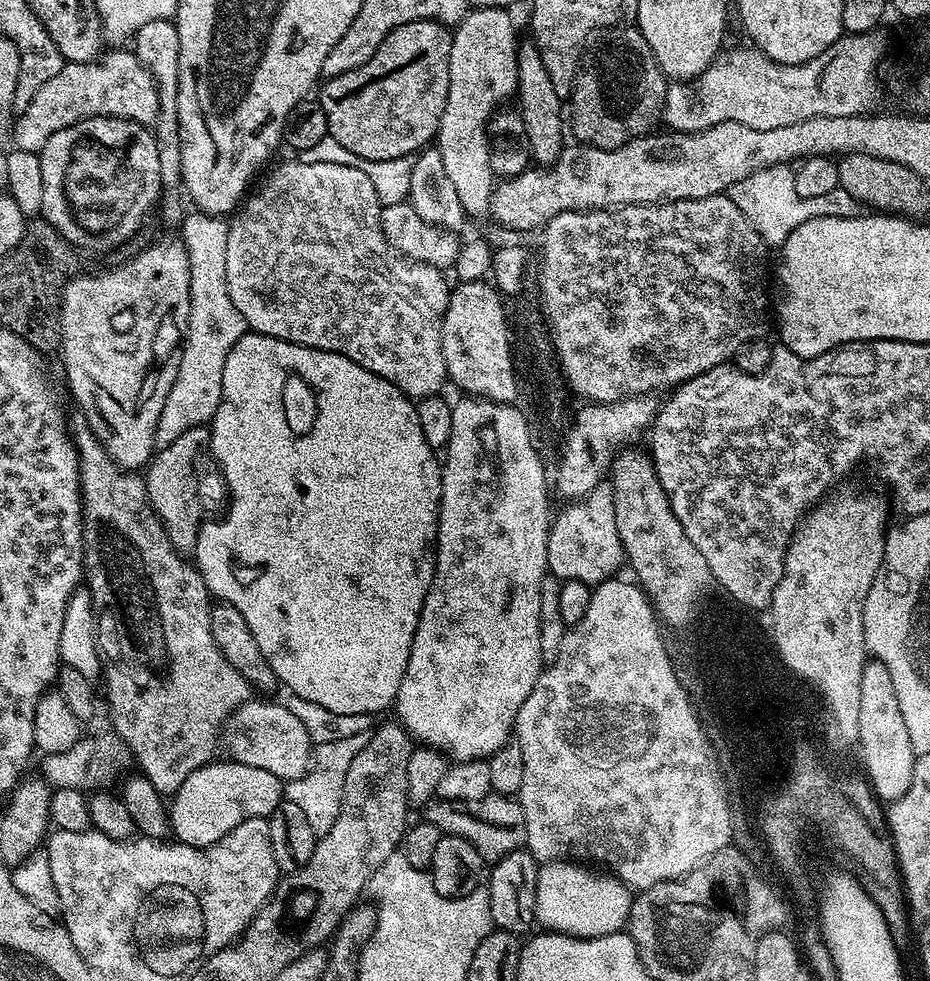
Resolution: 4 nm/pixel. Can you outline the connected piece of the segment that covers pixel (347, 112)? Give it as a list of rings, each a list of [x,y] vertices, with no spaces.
[[[419,20],[398,26],[374,50],[374,58],[346,74],[338,74],[323,81],[318,103],[326,110],[328,135],[333,136],[352,154],[370,160],[411,157],[437,139],[442,112],[446,107],[449,89],[449,62],[453,33],[437,20]]]

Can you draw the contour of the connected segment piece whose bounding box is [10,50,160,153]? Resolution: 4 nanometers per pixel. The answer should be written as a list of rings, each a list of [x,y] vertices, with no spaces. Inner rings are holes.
[[[105,51],[99,57],[98,62],[65,63],[64,68],[58,70],[58,74],[54,74],[54,78],[50,78],[50,82],[38,86],[38,94],[34,94],[34,98],[30,98],[30,106],[26,106],[26,110],[22,110],[15,117],[10,129],[10,140],[13,140],[11,143],[22,150],[40,153],[46,146],[46,142],[50,142],[50,138],[54,134],[58,134],[58,130],[66,130],[66,126],[74,126],[86,118],[95,116],[113,116],[123,120],[132,120],[135,124],[155,125],[156,115],[160,109],[156,79],[148,73],[146,66],[142,66],[135,51],[107,52]]]

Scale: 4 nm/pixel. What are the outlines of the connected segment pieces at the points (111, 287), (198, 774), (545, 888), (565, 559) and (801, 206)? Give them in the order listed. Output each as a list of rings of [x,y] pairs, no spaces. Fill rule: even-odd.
[[[173,238],[173,240],[160,240],[157,244],[152,244],[149,248],[144,248],[137,254],[133,260],[128,260],[125,264],[120,264],[117,268],[112,268],[109,272],[100,272],[97,276],[83,276],[83,274],[77,274],[64,286],[64,291],[60,294],[60,346],[58,349],[59,355],[64,355],[64,376],[68,379],[68,388],[72,391],[72,396],[76,399],[76,404],[80,407],[79,415],[88,424],[88,428],[96,435],[98,442],[105,450],[108,451],[108,456],[113,460],[119,468],[125,470],[140,470],[147,465],[148,461],[152,459],[154,455],[154,449],[156,448],[156,427],[158,426],[158,418],[162,414],[162,406],[166,406],[166,394],[170,394],[170,386],[174,386],[174,378],[178,378],[178,366],[182,362],[182,350],[184,349],[184,336],[188,332],[188,319],[190,318],[190,262],[188,261],[188,255],[184,249],[184,242],[179,238]]]
[[[231,758],[225,761],[225,764],[213,762],[194,770],[194,774],[190,774],[190,778],[186,778],[186,782],[182,782],[182,786],[171,797],[172,836],[179,843],[195,848],[216,844],[242,822],[259,816],[271,816],[281,800],[285,799],[285,781],[270,774],[270,770],[237,764]]]
[[[550,860],[537,867],[536,919],[541,929],[589,940],[595,936],[609,936],[627,925],[633,893],[615,876],[599,876],[591,870],[596,871],[583,863],[567,860]]]
[[[601,486],[590,490],[580,500],[563,505],[560,513],[553,515],[548,529],[546,558],[548,572],[561,582],[573,580],[589,586],[613,579],[625,563],[624,547],[618,538],[618,522],[614,518],[614,494],[611,487]]]
[[[776,164],[772,168],[763,168],[746,178],[742,182],[734,182],[730,189],[730,195],[734,206],[746,214],[750,226],[758,230],[758,234],[764,239],[765,245],[783,246],[786,238],[798,226],[802,226],[804,220],[813,220],[822,216],[820,198],[802,198],[798,190],[794,190],[795,171],[787,164]]]

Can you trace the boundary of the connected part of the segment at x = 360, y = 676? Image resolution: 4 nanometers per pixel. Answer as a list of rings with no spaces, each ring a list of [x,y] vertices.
[[[261,332],[245,334],[234,342],[234,350],[230,350],[226,366],[222,366],[222,374],[226,377],[222,382],[222,398],[210,421],[211,451],[223,472],[230,503],[222,518],[201,526],[194,551],[194,563],[200,569],[200,576],[217,601],[234,606],[238,614],[246,618],[246,626],[250,626],[250,634],[254,634],[254,642],[258,642],[258,650],[262,650],[277,681],[283,687],[285,684],[291,695],[306,698],[306,702],[314,702],[322,706],[322,710],[330,710],[334,714],[372,716],[387,708],[389,711],[395,705],[398,686],[402,686],[402,674],[406,674],[424,599],[436,573],[436,527],[440,521],[442,464],[430,442],[422,438],[416,404],[405,392],[398,390],[398,386],[358,366],[358,362],[346,358],[341,352],[302,348]]]

